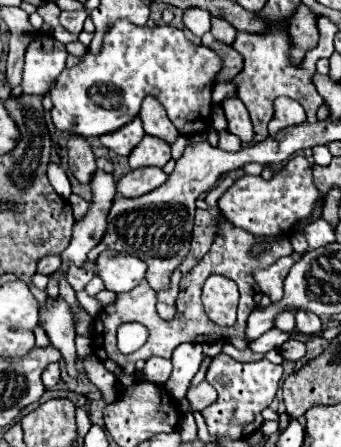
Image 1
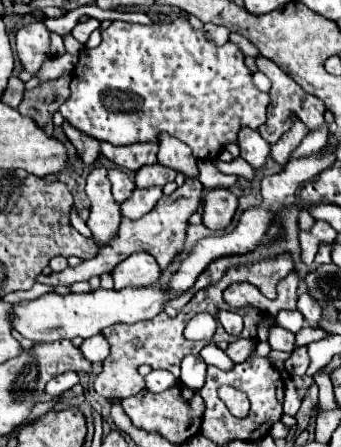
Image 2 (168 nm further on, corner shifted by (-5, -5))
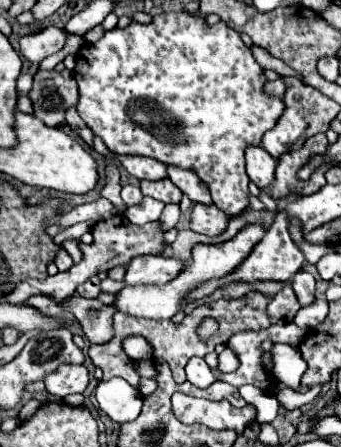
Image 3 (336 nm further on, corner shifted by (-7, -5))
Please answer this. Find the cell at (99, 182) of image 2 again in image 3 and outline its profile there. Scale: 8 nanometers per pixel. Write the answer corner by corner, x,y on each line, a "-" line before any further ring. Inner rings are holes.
111,163
105,169
105,187
101,189
101,195
111,201
116,207
119,207
119,209
125,210
126,207
121,199
120,192
119,169
117,169
117,165

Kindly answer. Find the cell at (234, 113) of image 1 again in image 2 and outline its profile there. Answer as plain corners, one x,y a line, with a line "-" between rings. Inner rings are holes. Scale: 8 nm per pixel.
241,129
239,135
239,147
241,147
241,157
255,169
261,169
267,163
269,157
269,143
261,139
261,135
253,129

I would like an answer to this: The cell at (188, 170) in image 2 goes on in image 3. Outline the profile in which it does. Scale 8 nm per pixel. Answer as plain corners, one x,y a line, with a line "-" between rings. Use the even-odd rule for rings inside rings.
167,165
167,177
191,199
197,203
211,203
207,183
203,183
193,169
181,169
177,165

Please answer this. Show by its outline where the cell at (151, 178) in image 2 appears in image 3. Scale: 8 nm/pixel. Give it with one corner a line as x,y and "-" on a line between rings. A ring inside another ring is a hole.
167,177
159,179
159,181
143,179
139,187
141,187
143,195
159,199
159,201
165,201
165,203
179,203
179,199
181,199
181,189

